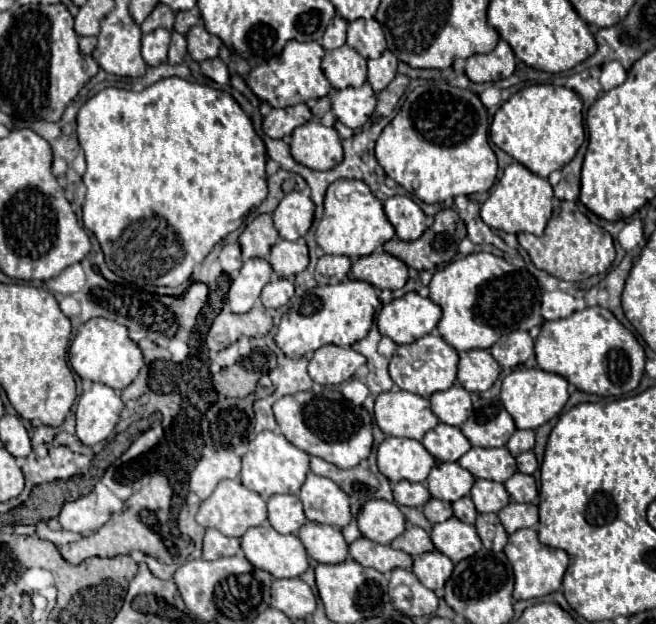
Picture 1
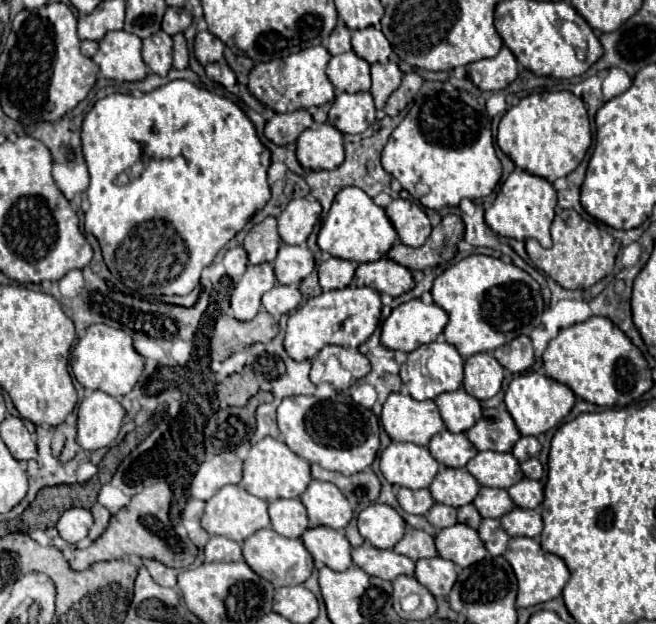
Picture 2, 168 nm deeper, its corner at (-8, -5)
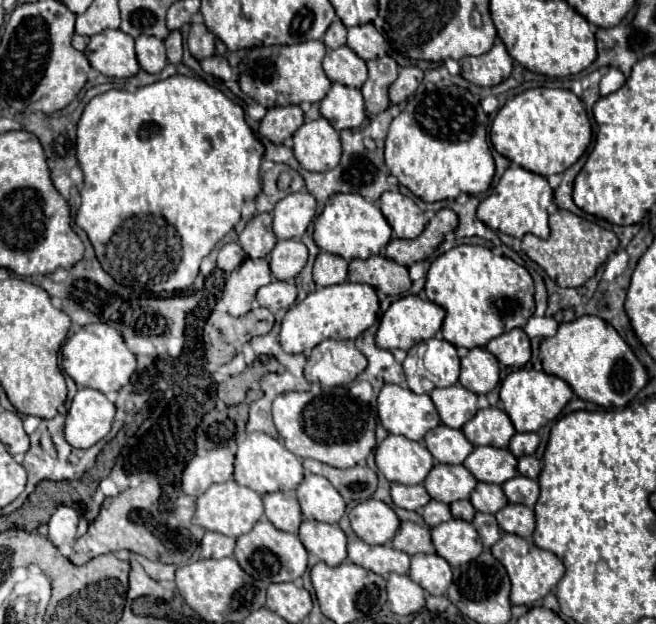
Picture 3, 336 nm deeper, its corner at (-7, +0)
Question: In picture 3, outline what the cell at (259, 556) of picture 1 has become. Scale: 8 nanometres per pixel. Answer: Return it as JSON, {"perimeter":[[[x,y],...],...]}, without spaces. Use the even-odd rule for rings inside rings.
{"perimeter":[[[258,521],[254,529],[236,539],[234,559],[238,565],[254,579],[264,583],[280,583],[280,581],[296,581],[308,569],[308,553],[294,533],[284,533],[276,529],[270,521]]]}

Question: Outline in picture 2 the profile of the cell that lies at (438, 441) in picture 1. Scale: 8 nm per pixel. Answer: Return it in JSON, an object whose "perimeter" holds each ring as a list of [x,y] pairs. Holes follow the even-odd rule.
{"perimeter":[[[441,430],[431,438],[429,452],[439,464],[449,468],[463,468],[477,454],[465,434],[453,434],[449,430]]]}

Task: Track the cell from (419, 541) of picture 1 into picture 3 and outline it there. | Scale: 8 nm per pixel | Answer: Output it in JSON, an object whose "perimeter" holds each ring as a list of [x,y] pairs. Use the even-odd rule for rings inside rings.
{"perimeter":[[[408,521],[402,523],[392,539],[392,547],[408,555],[434,553],[434,545],[430,539],[430,527],[422,527],[422,525],[408,523]]]}

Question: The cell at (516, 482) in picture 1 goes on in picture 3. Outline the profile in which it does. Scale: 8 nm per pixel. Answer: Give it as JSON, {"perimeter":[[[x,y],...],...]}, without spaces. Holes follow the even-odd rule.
{"perimeter":[[[516,475],[514,479],[506,481],[502,485],[502,489],[504,489],[510,503],[520,503],[520,505],[526,505],[530,509],[534,507],[534,503],[538,501],[538,495],[540,495],[538,481],[524,477],[524,475]]]}

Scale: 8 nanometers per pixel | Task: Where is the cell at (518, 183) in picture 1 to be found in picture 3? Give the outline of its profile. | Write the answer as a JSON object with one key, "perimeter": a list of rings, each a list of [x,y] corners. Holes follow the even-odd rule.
{"perimeter":[[[510,165],[500,177],[494,191],[478,205],[476,217],[490,227],[492,231],[502,231],[506,235],[522,239],[526,233],[532,233],[540,239],[548,239],[548,205],[552,203],[552,187],[542,175],[522,169],[520,165]]]}

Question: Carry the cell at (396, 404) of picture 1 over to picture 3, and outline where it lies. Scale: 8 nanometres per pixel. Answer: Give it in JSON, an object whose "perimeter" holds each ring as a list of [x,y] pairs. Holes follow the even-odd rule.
{"perimeter":[[[392,383],[378,395],[378,417],[388,433],[404,435],[410,441],[422,441],[430,429],[440,425],[430,395],[416,395]]]}

